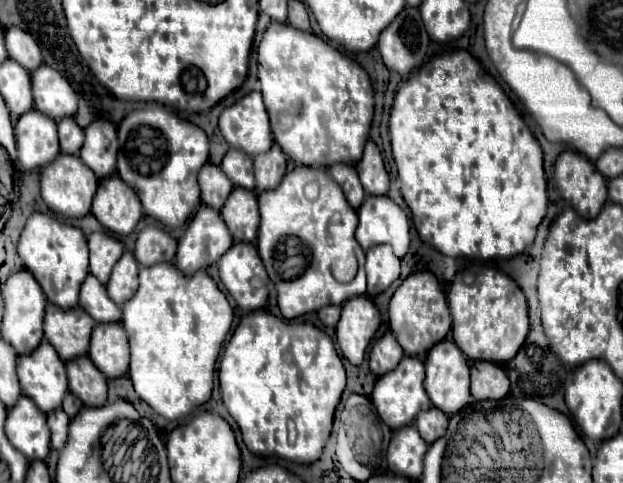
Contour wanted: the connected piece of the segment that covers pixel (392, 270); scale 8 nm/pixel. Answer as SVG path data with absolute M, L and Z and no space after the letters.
M385 244L371 246L367 250L367 296L377 296L387 290L397 278L401 270L401 260L393 254L393 250Z

